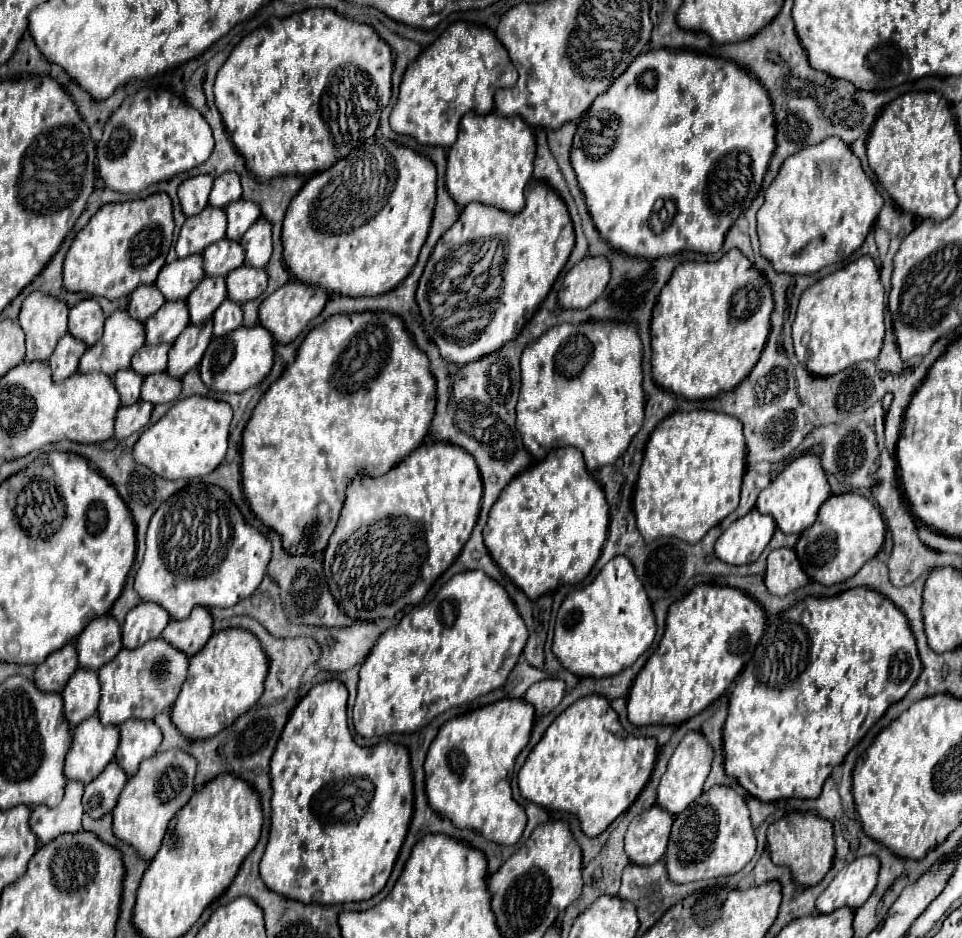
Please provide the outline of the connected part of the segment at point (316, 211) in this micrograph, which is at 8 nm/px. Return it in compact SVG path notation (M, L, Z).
M376 134L374 138L370 138L366 144L362 144L360 148L356 148L352 154L348 154L346 158L338 160L332 168L314 174L304 188L298 192L298 196L292 200L292 204L288 206L286 218L284 218L284 228L282 228L282 242L284 242L284 260L288 264L288 268L292 270L292 274L312 286L320 286L324 290L328 290L330 294L342 294L342 296L380 296L388 290L392 290L394 286L398 286L414 268L420 248L426 242L428 230L430 230L430 222L432 222L432 214L434 214L434 204L436 204L436 164L428 158L422 156L406 146L400 146L388 138L384 138L382 134Z

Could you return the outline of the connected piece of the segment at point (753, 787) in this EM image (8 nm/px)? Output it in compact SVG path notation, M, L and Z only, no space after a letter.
M852 588L842 594L830 598L804 598L802 602L794 604L790 610L782 612L780 618L772 620L766 626L762 640L758 642L752 660L736 678L734 690L730 694L730 708L728 708L728 724L724 726L724 756L726 756L726 774L738 778L740 786L762 802L774 802L780 798L816 798L822 792L824 780L832 774L834 766L844 762L844 756L864 738L864 734L878 722L878 718L886 712L886 708L906 696L906 692L916 684L920 676L922 664L918 658L916 638L910 630L908 618L894 606L884 594L878 594L870 588Z

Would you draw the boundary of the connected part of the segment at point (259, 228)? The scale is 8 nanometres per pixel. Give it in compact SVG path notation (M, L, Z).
M258 218L242 236L242 248L246 252L246 266L264 268L272 254L272 226L266 218Z

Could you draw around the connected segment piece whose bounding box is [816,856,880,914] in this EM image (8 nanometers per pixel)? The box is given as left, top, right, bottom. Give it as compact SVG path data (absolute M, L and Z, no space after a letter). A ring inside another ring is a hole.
M860 856L844 866L828 884L828 888L818 896L818 912L830 914L842 906L850 906L852 910L860 908L876 886L878 870L880 860L876 856Z

